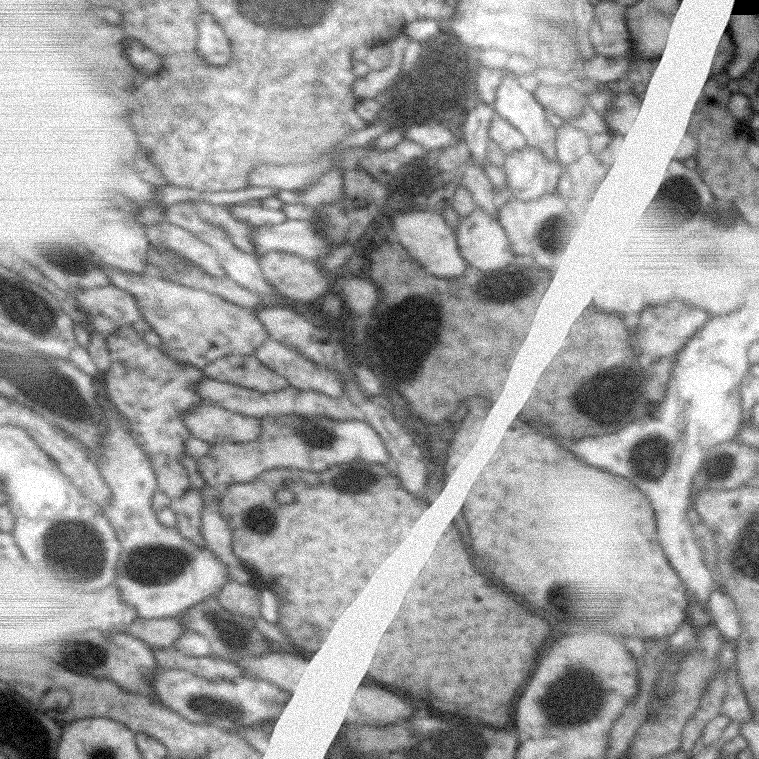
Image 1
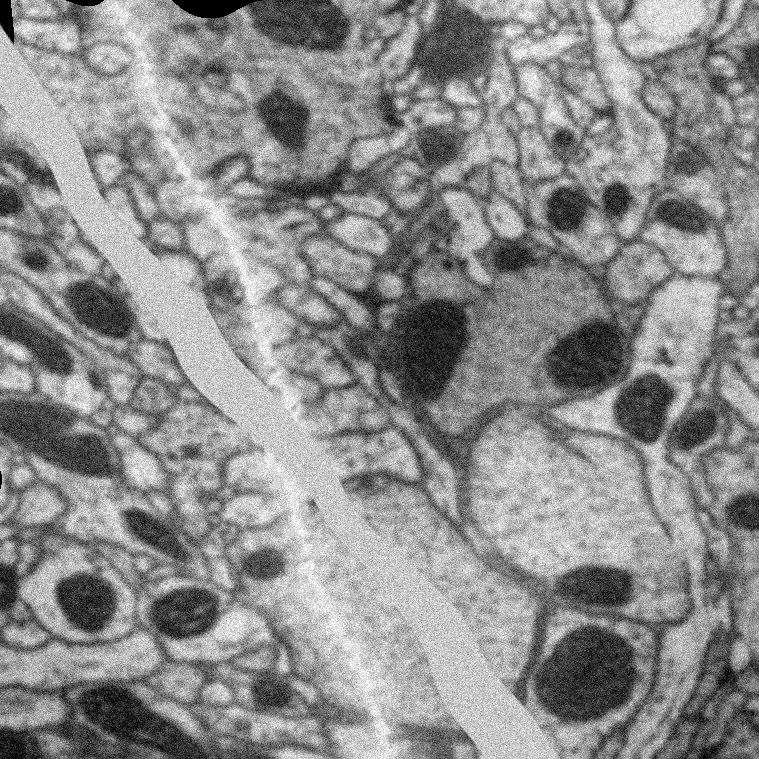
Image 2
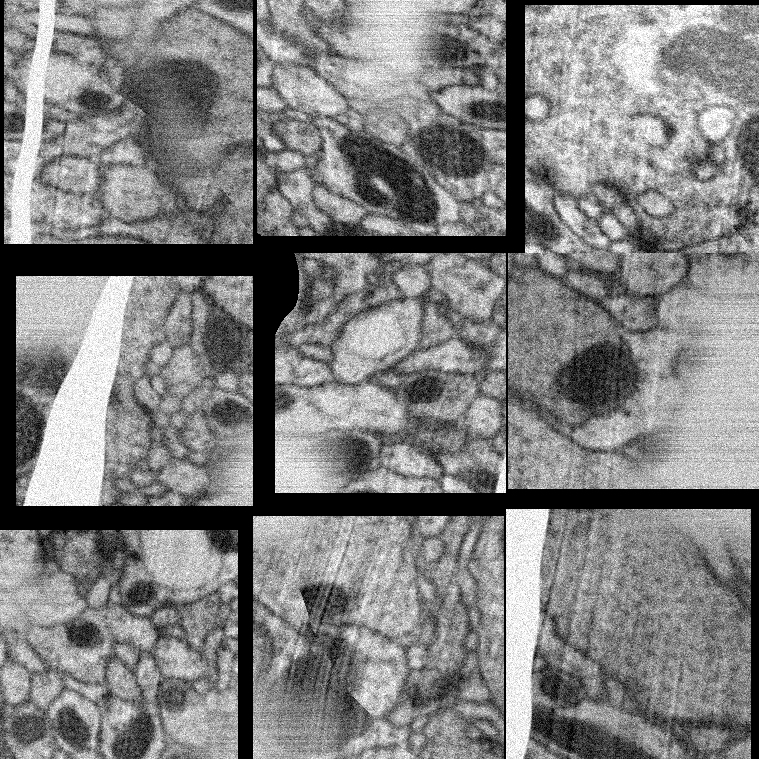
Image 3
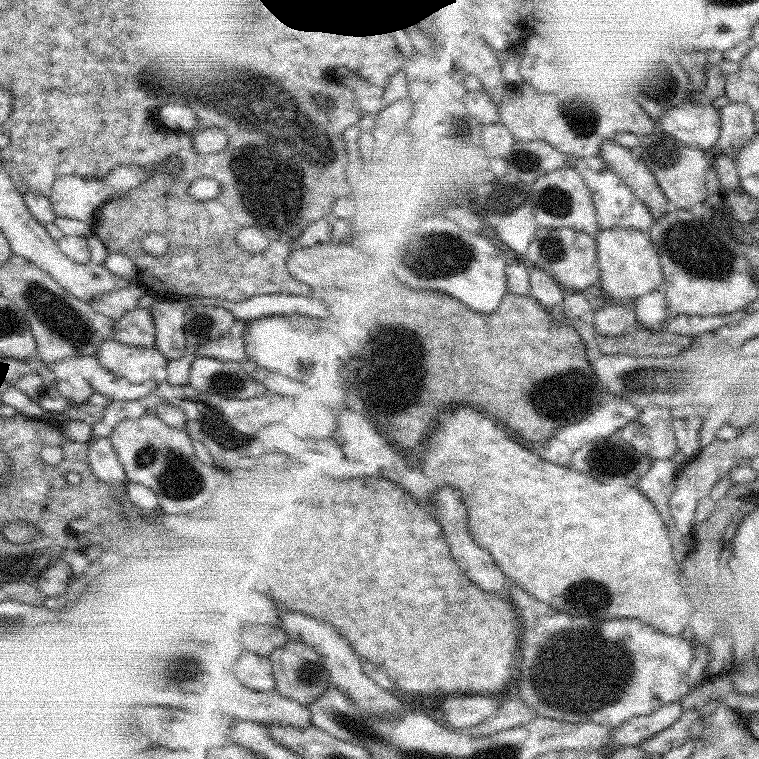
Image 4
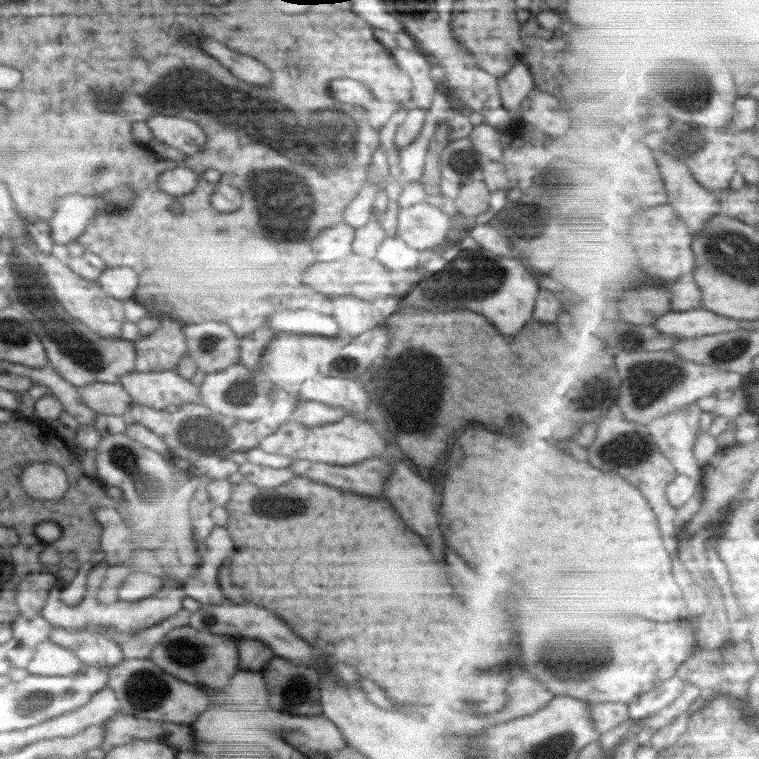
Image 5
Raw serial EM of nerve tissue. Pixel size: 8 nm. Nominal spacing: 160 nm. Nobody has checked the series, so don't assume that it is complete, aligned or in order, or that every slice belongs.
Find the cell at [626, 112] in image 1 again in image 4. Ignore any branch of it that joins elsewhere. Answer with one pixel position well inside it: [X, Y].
[696, 125]

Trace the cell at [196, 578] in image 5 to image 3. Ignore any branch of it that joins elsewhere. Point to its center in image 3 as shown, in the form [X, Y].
[471, 287]

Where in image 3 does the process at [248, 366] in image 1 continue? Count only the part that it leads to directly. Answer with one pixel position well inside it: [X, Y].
[78, 175]

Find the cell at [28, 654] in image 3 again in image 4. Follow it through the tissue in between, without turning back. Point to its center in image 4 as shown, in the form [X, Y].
[479, 59]

